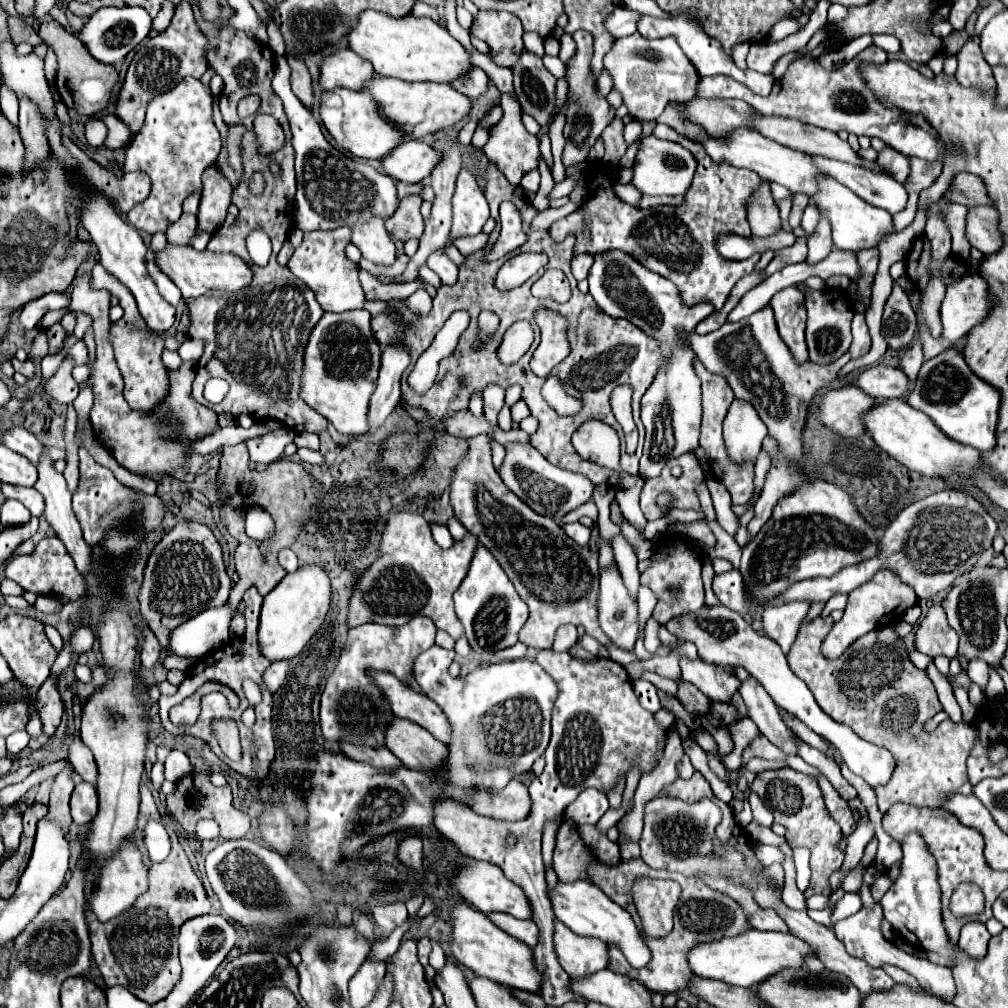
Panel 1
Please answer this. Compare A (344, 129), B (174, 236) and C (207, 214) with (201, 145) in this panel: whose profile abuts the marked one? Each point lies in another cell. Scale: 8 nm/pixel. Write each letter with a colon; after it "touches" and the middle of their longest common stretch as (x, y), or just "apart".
A: apart
B: touches (174, 221)
C: touches (202, 175)

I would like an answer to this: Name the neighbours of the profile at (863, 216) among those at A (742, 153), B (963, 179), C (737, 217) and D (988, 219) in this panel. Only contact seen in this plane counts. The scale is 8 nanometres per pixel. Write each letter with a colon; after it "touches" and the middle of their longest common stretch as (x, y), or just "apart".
A: touches (818, 185)
B: apart
C: apart
D: apart

